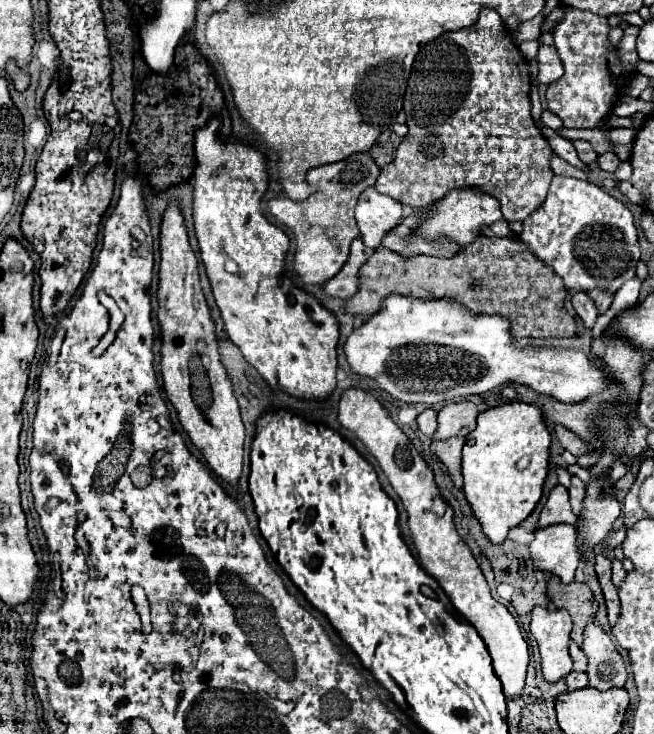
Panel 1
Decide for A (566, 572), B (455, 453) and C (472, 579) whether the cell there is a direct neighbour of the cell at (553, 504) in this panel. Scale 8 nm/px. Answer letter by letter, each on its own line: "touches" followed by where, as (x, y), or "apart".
A: touches (557, 523)
B: apart
C: apart

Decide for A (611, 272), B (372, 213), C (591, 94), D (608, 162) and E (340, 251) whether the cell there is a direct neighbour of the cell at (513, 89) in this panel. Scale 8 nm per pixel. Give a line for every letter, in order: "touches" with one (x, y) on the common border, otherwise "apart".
A: touches (543, 201)
B: touches (390, 196)
C: apart
D: apart
E: touches (377, 177)

